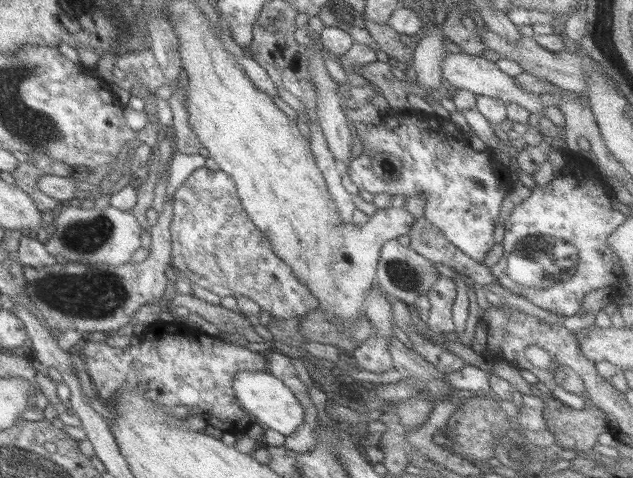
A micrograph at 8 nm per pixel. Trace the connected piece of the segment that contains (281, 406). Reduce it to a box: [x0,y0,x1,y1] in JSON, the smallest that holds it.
[231,370,303,436]

